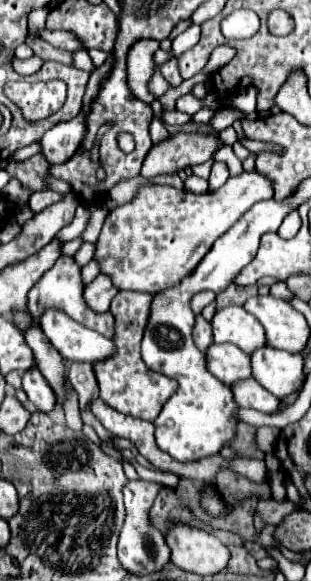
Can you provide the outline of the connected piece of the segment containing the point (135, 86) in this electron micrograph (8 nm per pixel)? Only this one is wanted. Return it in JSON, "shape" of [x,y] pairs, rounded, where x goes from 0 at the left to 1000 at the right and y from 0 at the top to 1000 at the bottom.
{"shape":[[[457,65],[437,69],[424,76],[424,83],[405,93],[405,141],[412,141],[412,155],[457,176],[482,179],[495,172],[495,165],[476,158],[469,141],[482,138],[489,124],[495,124],[495,107],[489,107],[489,93],[508,86],[508,72],[482,69],[482,65]]]}

